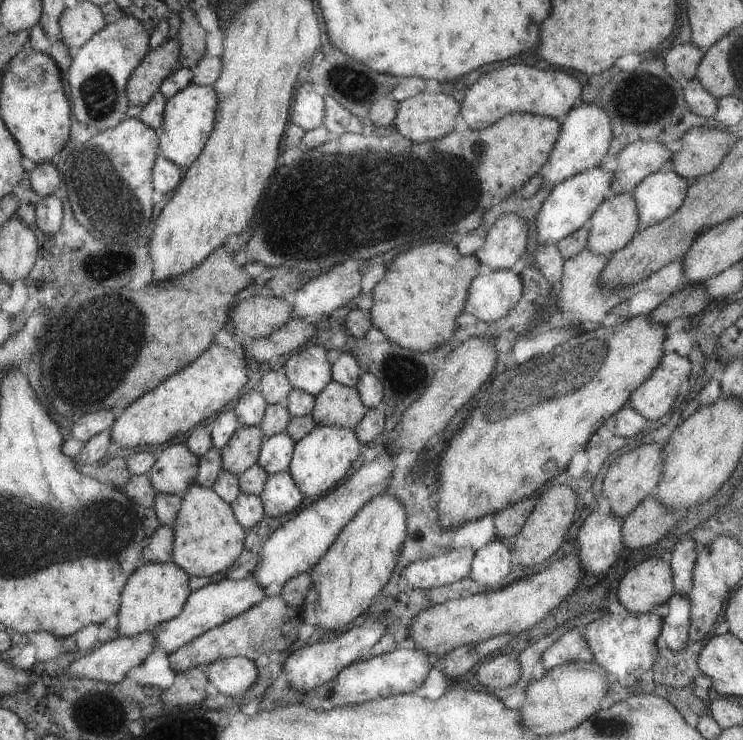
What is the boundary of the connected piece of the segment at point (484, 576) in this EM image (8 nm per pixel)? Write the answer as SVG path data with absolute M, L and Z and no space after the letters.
M491 540L474 552L467 576L482 585L499 582L510 570L510 550L499 540Z

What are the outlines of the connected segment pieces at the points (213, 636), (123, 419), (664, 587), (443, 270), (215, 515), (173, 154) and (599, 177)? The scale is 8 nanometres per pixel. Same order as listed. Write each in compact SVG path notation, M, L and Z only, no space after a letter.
M279 594L265 596L259 604L250 606L249 610L243 614L215 626L215 628L192 638L189 642L185 642L177 650L173 650L171 654L168 654L167 662L173 672L181 674L185 670L193 667L199 668L201 665L225 657L243 657L254 661L264 654L265 658L271 659L286 648L292 648L293 643L285 635L290 630L297 630L301 620L303 618L301 618L300 609L291 609L291 606L287 606Z
M221 344L209 345L193 362L130 402L109 427L111 442L125 450L141 445L157 446L173 436L185 435L196 424L229 407L248 381L247 358L239 357Z
M647 557L625 572L614 600L630 613L639 614L648 613L673 594L670 566L658 557Z
M445 239L399 252L385 264L383 278L370 291L371 308L369 311L357 308L350 310L345 316L345 330L351 334L351 337L363 338L365 332L373 327L380 330L389 341L400 347L419 352L437 350L439 346L449 342L449 338L453 338L453 332L459 328L457 316L461 314L461 310L465 306L469 284L482 270L477 258L473 258L473 255L459 254L455 245Z
M192 484L182 494L157 493L151 508L160 525L173 528L170 562L190 577L216 578L239 556L246 530L233 518L230 505L210 488Z
M189 83L185 88L166 99L162 114L161 126L158 130L157 158L151 169L152 190L168 197L171 190L181 180L181 168L193 164L193 160L201 152L205 140L215 124L217 98L213 88L197 86Z
M594 166L551 187L547 198L543 200L535 215L535 234L537 234L535 240L537 244L539 246L556 244L557 240L561 240L567 234L587 225L587 219L607 198L611 182L613 182L611 171L603 170L600 166Z

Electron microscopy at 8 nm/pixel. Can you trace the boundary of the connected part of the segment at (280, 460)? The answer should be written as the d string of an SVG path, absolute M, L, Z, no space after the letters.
M285 431L264 438L259 446L256 463L268 475L285 472L293 447L293 439L289 438Z

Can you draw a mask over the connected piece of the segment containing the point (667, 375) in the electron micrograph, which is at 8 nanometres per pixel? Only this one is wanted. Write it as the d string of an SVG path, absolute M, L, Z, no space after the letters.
M663 353L661 362L655 366L655 370L649 375L649 378L646 378L631 392L624 406L629 406L631 410L643 416L651 424L655 420L665 419L673 411L679 387L689 377L691 361L691 357L681 356L677 353Z

